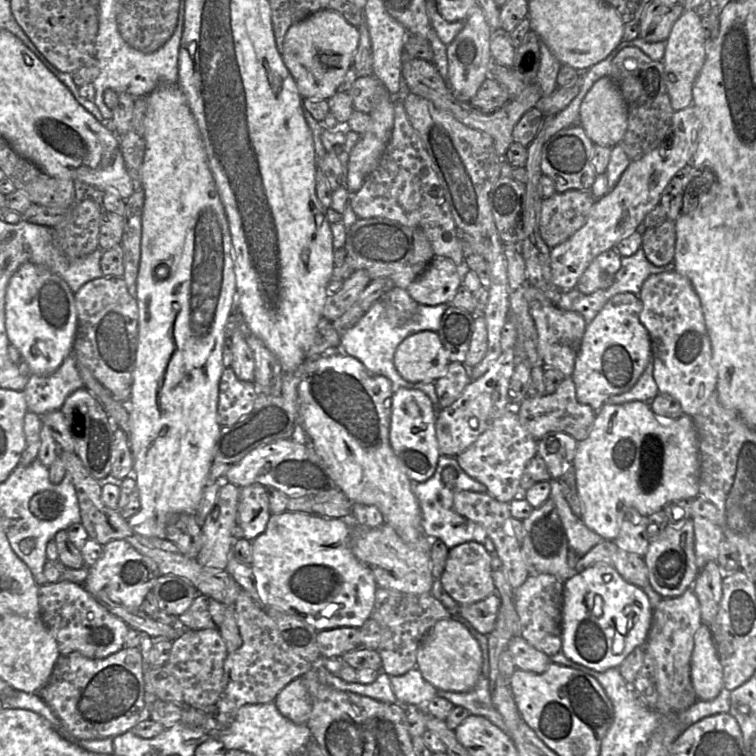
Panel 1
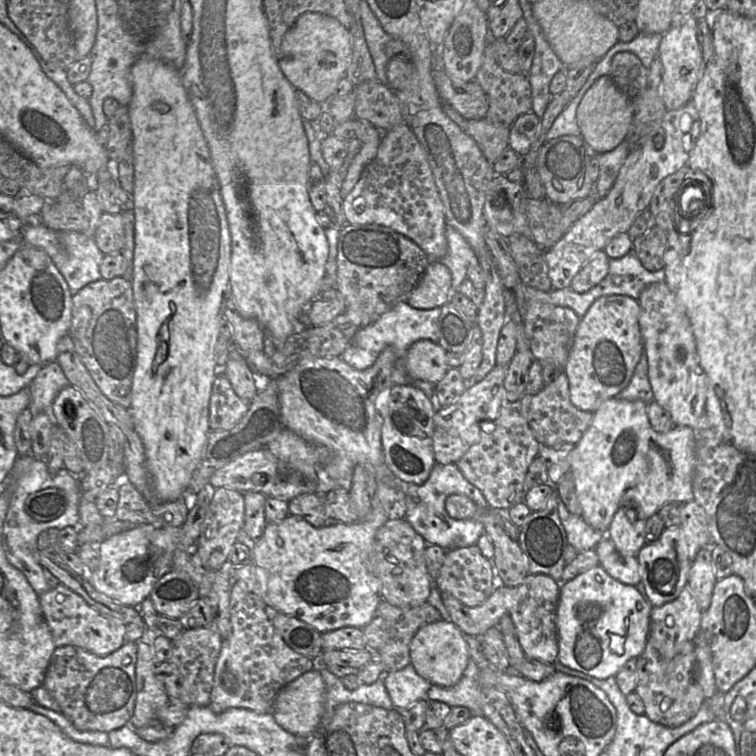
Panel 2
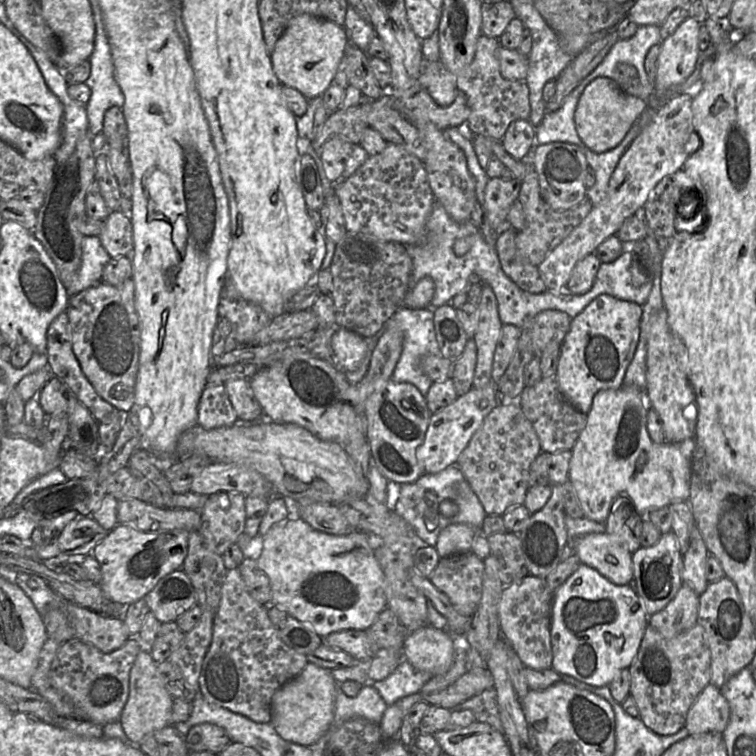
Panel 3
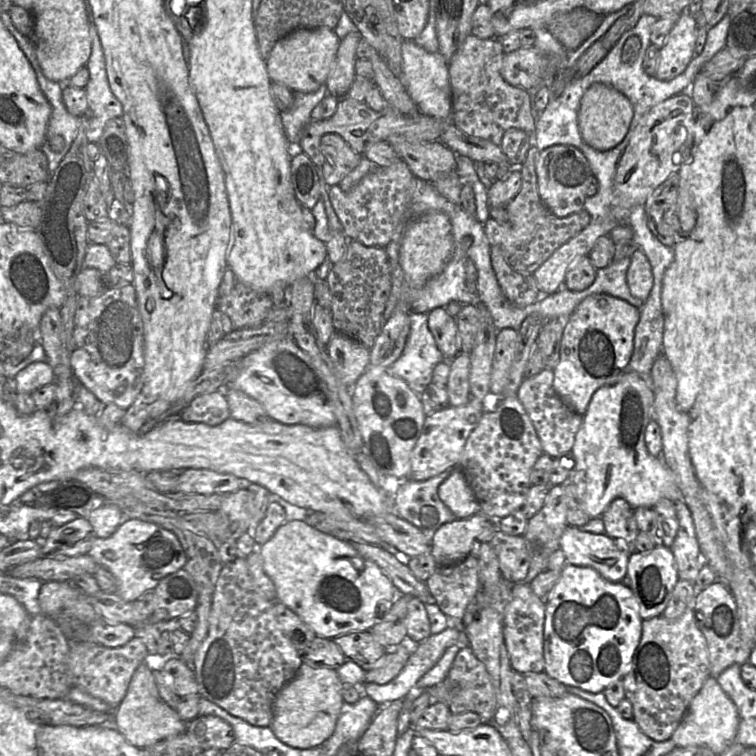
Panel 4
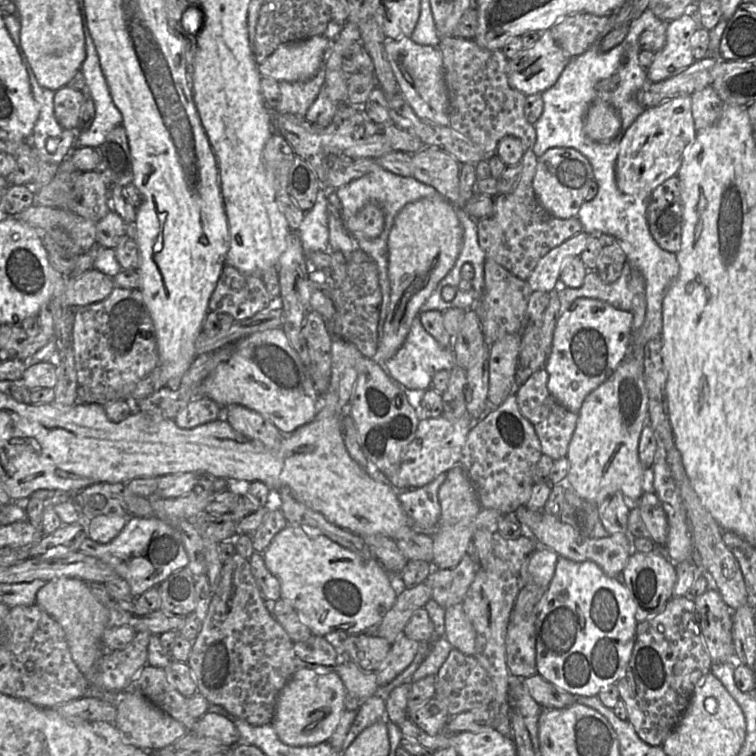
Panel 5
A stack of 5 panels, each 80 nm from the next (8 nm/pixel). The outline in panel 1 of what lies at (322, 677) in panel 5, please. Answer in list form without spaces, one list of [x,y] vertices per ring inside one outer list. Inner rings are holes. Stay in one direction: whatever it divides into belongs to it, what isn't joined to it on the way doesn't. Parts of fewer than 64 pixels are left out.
[[[298,677],[283,687],[273,701],[279,712],[296,724],[306,724],[312,710],[311,700]]]

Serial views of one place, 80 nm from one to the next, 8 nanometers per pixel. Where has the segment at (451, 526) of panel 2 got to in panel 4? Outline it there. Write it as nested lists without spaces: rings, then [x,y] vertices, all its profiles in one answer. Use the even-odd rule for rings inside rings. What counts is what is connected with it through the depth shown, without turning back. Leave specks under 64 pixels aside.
[[[446,469],[424,481],[403,480],[395,493],[394,512],[419,528],[429,542],[440,526],[457,519],[438,495],[440,484],[452,471]]]

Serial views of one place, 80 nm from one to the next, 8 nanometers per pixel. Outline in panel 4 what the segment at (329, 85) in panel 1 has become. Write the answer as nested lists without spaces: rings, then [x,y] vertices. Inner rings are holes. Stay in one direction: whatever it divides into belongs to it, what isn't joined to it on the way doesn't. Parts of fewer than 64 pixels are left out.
[[[297,29],[275,44],[266,59],[268,75],[272,82],[287,86],[293,92],[311,93],[326,85],[334,65],[341,39],[333,29]]]

